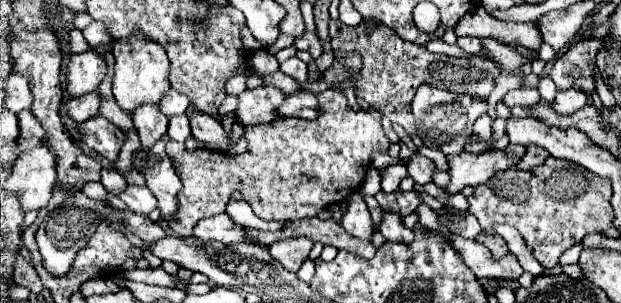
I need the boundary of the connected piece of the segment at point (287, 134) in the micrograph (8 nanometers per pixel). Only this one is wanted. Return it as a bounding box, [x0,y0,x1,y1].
[166,90,388,236]

